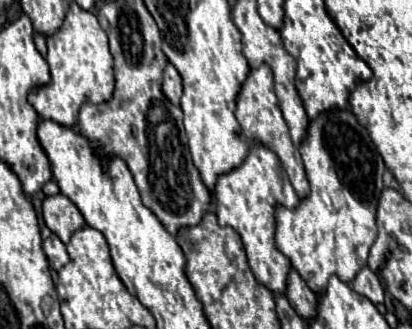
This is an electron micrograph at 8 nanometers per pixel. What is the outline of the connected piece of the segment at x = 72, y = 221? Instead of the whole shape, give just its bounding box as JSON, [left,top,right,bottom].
[42,193,86,243]

